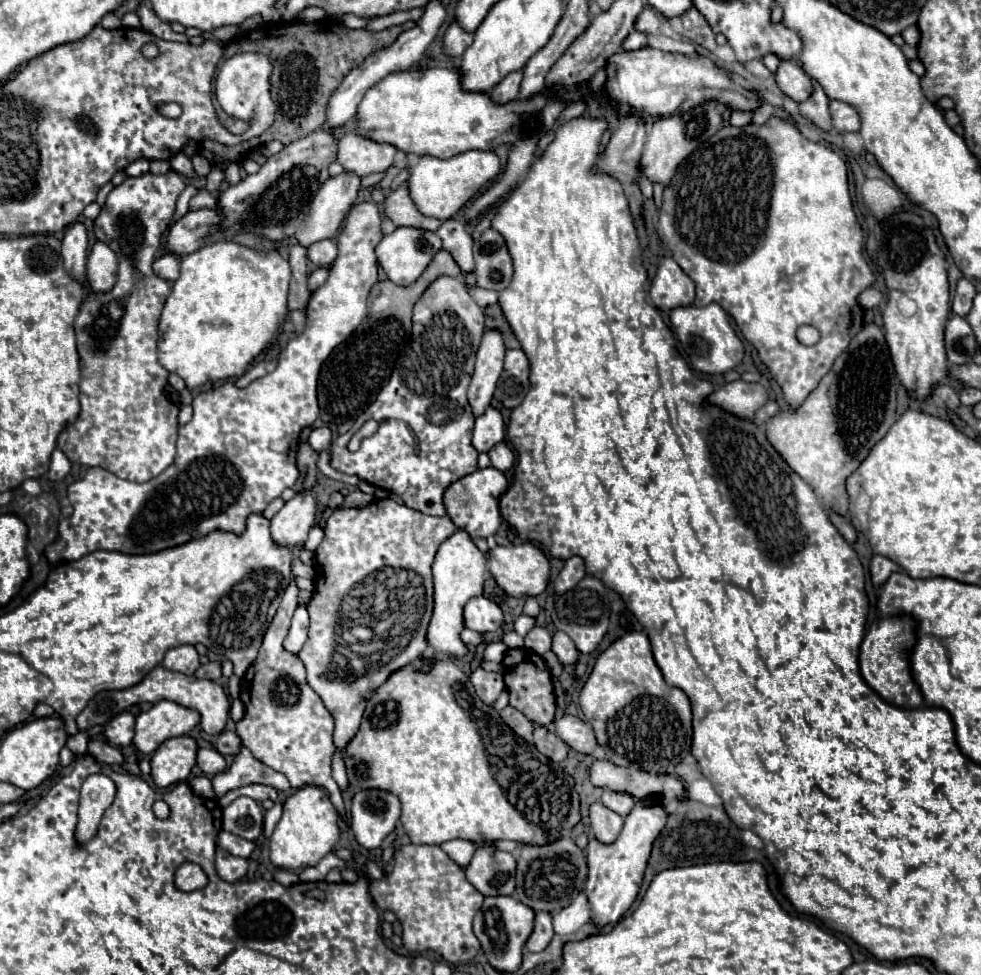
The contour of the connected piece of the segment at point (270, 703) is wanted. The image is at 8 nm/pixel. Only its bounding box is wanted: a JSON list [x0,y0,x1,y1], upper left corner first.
[236,582,344,814]

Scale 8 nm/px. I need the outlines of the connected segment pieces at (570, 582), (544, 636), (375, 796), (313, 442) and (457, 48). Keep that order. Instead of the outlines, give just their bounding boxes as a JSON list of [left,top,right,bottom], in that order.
[[554,556,586,596],[524,626,552,656],[352,790,400,850],[307,425,332,452],[444,22,474,58]]

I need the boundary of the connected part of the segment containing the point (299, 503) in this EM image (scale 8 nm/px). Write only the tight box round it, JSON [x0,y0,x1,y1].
[270,492,316,548]

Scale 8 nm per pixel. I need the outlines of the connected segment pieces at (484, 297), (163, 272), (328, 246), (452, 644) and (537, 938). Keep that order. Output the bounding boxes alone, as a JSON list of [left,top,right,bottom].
[[466,286,498,308],[152,254,180,282],[308,240,336,266],[426,530,486,662],[526,912,554,952]]

